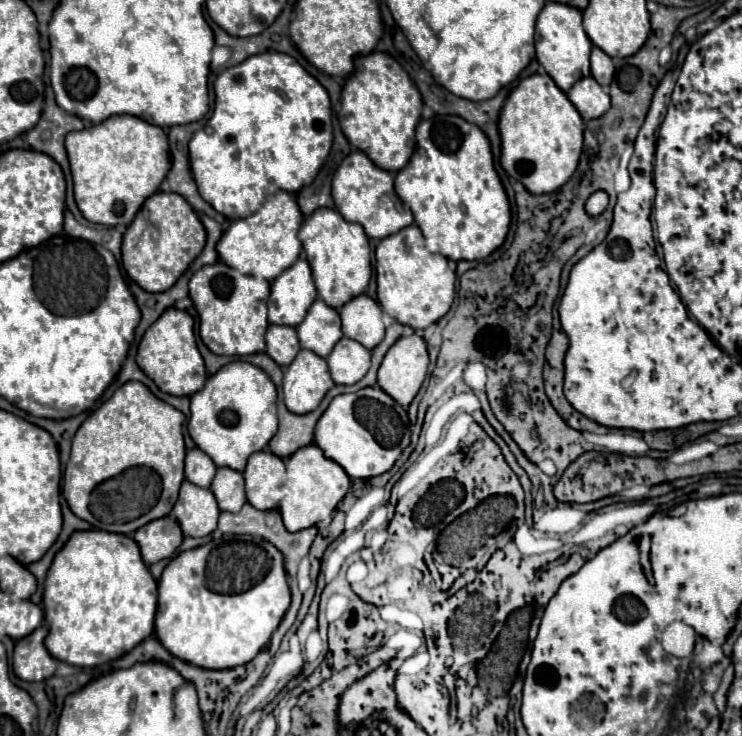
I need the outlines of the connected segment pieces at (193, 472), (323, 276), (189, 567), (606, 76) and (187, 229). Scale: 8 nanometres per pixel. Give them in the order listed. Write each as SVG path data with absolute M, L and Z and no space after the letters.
M195 447L195 449L187 451L187 457L185 457L185 477L187 477L187 481L207 489L213 481L215 471L217 471L215 463L201 449Z
M321 207L303 221L299 239L311 265L319 297L329 307L339 309L349 299L365 293L371 279L371 248L361 225L345 221L335 209Z
M243 537L243 539L225 539L221 543L217 541L209 541L201 547L195 547L195 549L189 549L189 551L183 551L179 553L163 571L163 575L157 581L157 609L155 609L155 635L157 639L161 639L163 647L169 649L175 657L179 659L185 659L187 663L193 663L193 665L199 665L203 669L231 669L231 667L237 667L237 665L245 665L249 663L271 639L271 633L279 627L289 603L291 603L291 591L289 591L289 585L287 585L287 573L285 573L285 557L283 553L267 543L267 541L261 541L259 537Z
M593 47L593 51L591 51L591 75L605 89L609 89L609 83L615 77L615 65L613 65L611 57L605 51L601 51L599 47Z
M153 193L123 235L121 261L127 275L145 291L161 293L173 287L205 247L205 227L193 207L177 193Z

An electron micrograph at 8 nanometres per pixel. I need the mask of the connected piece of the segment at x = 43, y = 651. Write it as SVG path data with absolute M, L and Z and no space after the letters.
M45 625L37 627L25 639L19 639L15 645L15 655L12 659L12 670L19 679L25 681L41 681L55 673L57 659L45 647L45 637L49 629Z

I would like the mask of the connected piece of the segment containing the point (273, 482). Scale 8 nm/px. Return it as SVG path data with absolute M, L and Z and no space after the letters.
M257 451L249 457L243 471L246 498L257 509L277 509L281 501L281 485L285 463L271 451Z

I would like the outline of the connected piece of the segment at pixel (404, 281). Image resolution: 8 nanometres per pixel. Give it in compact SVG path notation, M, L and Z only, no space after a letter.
M413 223L395 235L379 241L375 249L377 301L385 313L413 329L425 329L439 321L451 307L455 297L455 271L443 255L435 255L425 247L421 229Z

